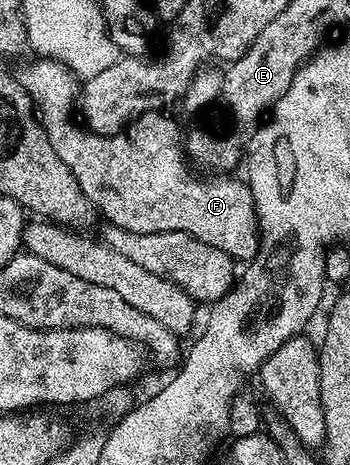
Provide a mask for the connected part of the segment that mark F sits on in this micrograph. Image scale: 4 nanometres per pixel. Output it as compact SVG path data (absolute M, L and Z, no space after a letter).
M37 57L34 58L34 61L24 65L19 71L17 70L16 77L32 98L35 113L38 115L41 125L44 126L46 136L49 137L50 144L54 146L54 150L57 152L59 159L73 173L74 179L78 182L78 187L85 193L85 196L92 202L96 210L103 217L104 214L108 217L107 221L111 225L117 226L118 228L126 228L126 232L134 232L135 234L145 234L146 232L186 232L187 234L193 234L200 242L205 242L214 248L218 248L222 252L226 252L233 260L240 260L240 258L244 258L243 260L251 260L255 258L257 252L260 250L260 221L256 215L256 205L254 204L252 189L248 187L247 181L240 179L239 182L238 179L232 178L236 176L204 176L208 178L199 178L195 174L197 171L193 169L189 159L186 157L186 151L182 145L182 130L180 134L180 126L174 119L167 118L164 112L160 110L147 110L146 113L140 114L134 121L128 123L126 129L121 133L115 134L114 136L93 134L91 130L82 128L81 123L74 117L74 107L78 102L78 79L61 62L54 62L51 58Z

